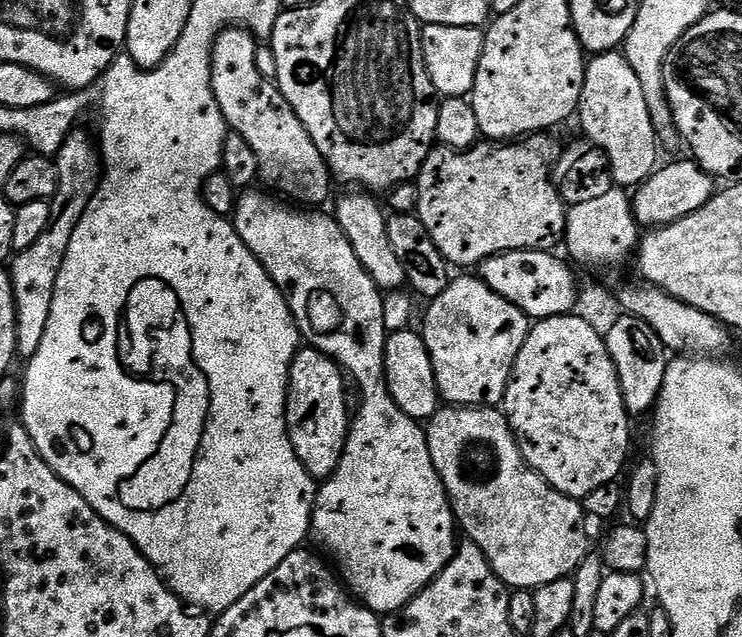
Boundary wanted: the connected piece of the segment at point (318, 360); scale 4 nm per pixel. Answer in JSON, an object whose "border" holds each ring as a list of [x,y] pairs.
{"border":[[[311,346],[301,347],[292,360],[292,372],[288,375],[288,437],[302,466],[320,482],[334,474],[348,441],[350,408],[348,412],[344,380],[340,365]]]}

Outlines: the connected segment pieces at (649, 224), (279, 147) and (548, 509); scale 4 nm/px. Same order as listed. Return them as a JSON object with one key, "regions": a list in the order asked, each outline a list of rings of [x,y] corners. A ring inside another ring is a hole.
{"regions":[[[[685,158],[677,164],[657,167],[656,171],[635,189],[632,196],[632,211],[636,213],[636,223],[641,229],[651,230],[663,228],[665,224],[673,224],[694,210],[702,210],[706,202],[710,202],[718,191],[717,181],[705,168],[700,167],[695,160]]],[[[228,26],[216,37],[212,47],[212,85],[218,110],[222,110],[229,129],[250,142],[250,150],[258,158],[258,180],[265,189],[300,206],[324,206],[320,204],[327,202],[334,177],[290,102],[273,81],[258,74],[257,47],[257,37],[246,28]]],[[[441,407],[440,411],[431,420],[427,421],[426,435],[428,437],[430,458],[434,462],[434,470],[438,470],[440,481],[444,484],[448,500],[452,504],[452,514],[456,518],[459,531],[467,539],[472,540],[474,546],[478,546],[478,550],[482,550],[482,554],[486,554],[494,574],[498,574],[498,578],[503,584],[508,585],[509,589],[512,590],[535,590],[542,587],[546,582],[567,580],[575,573],[577,566],[584,561],[585,556],[589,555],[590,552],[590,548],[588,548],[588,524],[590,525],[590,520],[584,511],[584,505],[581,501],[573,500],[572,497],[562,494],[557,488],[552,488],[535,470],[528,467],[528,463],[524,461],[524,455],[520,453],[520,443],[516,441],[516,435],[513,434],[512,427],[508,424],[508,417],[504,415],[499,407]]]]}

